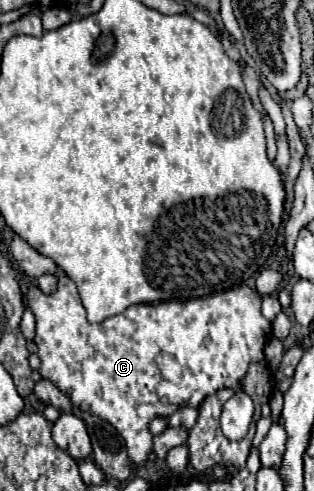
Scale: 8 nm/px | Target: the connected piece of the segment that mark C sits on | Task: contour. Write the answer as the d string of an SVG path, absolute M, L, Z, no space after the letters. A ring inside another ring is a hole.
M60 276L58 278L58 290L54 294L50 294L50 296L46 296L40 288L30 288L28 294L26 294L26 304L28 304L28 308L36 316L36 336L34 336L34 342L40 348L40 360L42 360L40 374L42 374L42 378L50 380L80 410L92 412L94 416L100 416L102 420L110 422L120 432L120 436L126 440L128 458L130 458L134 468L144 468L146 460L148 460L148 454L152 452L152 434L148 430L148 424L154 418L158 418L158 416L170 416L172 412L176 412L182 406L196 406L198 408L200 402L206 396L210 396L212 392L218 392L220 388L226 388L226 386L240 390L240 380L246 376L246 370L248 370L250 362L256 362L256 360L264 358L262 348L268 342L268 338L272 336L272 324L262 316L262 312L260 312L260 300L262 298L260 298L260 294L256 290L252 290L248 286L237 286L224 292L217 292L214 296L204 296L204 298L194 298L194 300L184 300L184 302L170 300L170 302L158 302L158 304L136 304L136 306L126 308L118 316L112 316L112 318L108 318L108 320L104 320L100 324L92 324L92 322L86 320L86 310L84 310L82 302L80 302L76 284L68 276Z

